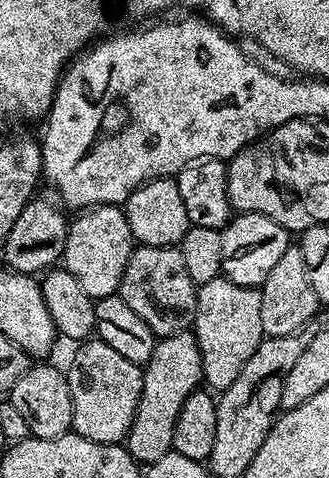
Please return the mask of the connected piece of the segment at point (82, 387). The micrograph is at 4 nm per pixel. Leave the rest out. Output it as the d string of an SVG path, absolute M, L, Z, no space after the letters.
M91 338L79 343L70 360L66 381L72 394L73 431L101 444L122 444L130 432L132 418L142 393L142 368L116 354L112 346Z

